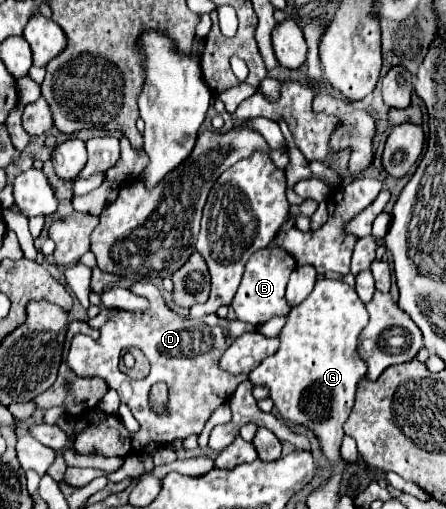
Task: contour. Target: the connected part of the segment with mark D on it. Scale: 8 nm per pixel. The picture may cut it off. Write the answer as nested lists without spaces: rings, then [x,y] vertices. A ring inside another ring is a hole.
[[[133,283],[129,291],[139,297],[145,297],[149,301],[149,309],[147,311],[127,311],[127,309],[111,311],[109,321],[99,327],[99,333],[101,333],[99,341],[93,341],[87,335],[73,337],[67,361],[77,375],[83,375],[83,377],[101,375],[111,389],[119,391],[121,401],[129,405],[141,429],[129,437],[129,447],[127,447],[127,437],[123,437],[123,433],[113,433],[113,429],[109,429],[109,425],[101,421],[91,423],[87,429],[75,435],[73,449],[79,455],[123,457],[125,453],[127,455],[143,453],[143,449],[151,443],[169,445],[175,439],[199,435],[207,419],[211,417],[211,413],[219,405],[227,403],[227,399],[235,393],[237,385],[247,379],[247,375],[231,375],[227,371],[221,371],[217,363],[233,339],[237,339],[247,331],[255,331],[257,327],[243,321],[219,319],[217,315],[205,315],[201,319],[181,317],[171,309],[167,309],[159,289],[151,283]],[[129,347],[139,347],[149,359],[151,375],[147,379],[135,381],[121,371],[121,351]],[[157,381],[165,381],[169,387],[167,409],[161,415],[155,413],[149,403],[149,387]]]

